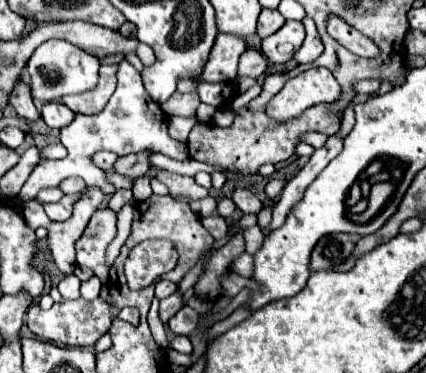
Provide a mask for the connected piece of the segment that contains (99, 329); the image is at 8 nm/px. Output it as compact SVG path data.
M62 299L58 303L54 303L48 311L40 309L40 305L32 305L28 309L28 329L38 335L44 341L54 341L54 343L62 343L68 347L90 347L94 345L112 325L116 317L112 315L112 307L110 303L104 303L102 299L94 299L94 301L86 301L86 299Z

